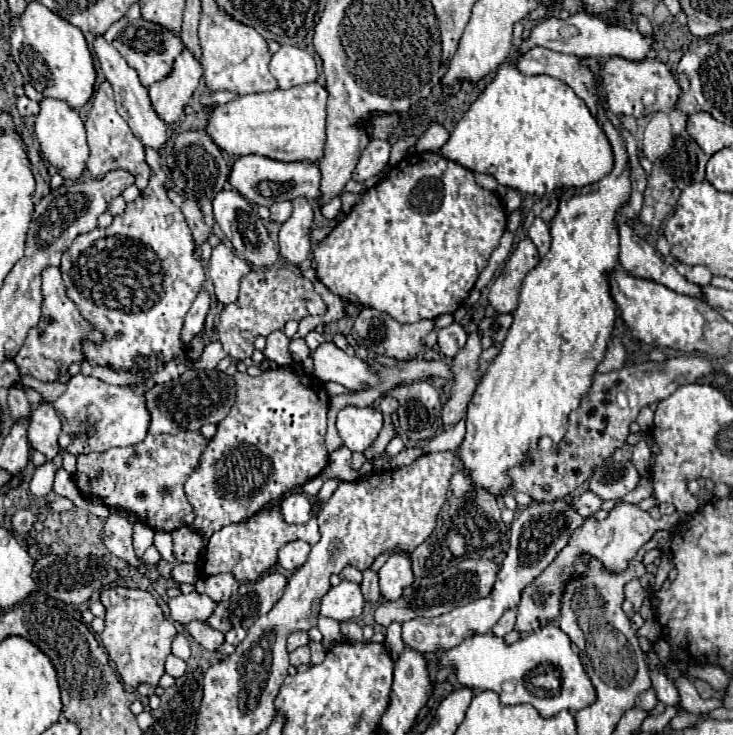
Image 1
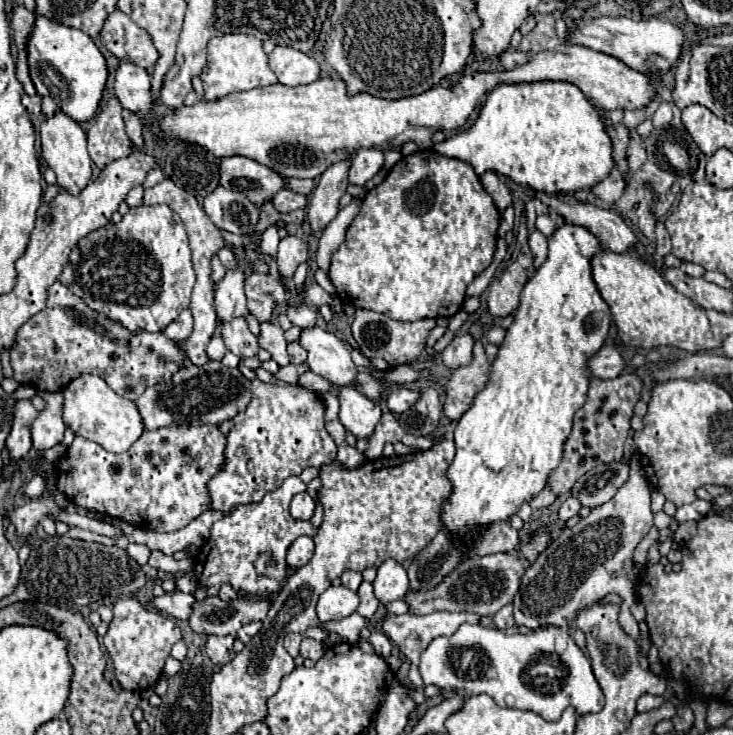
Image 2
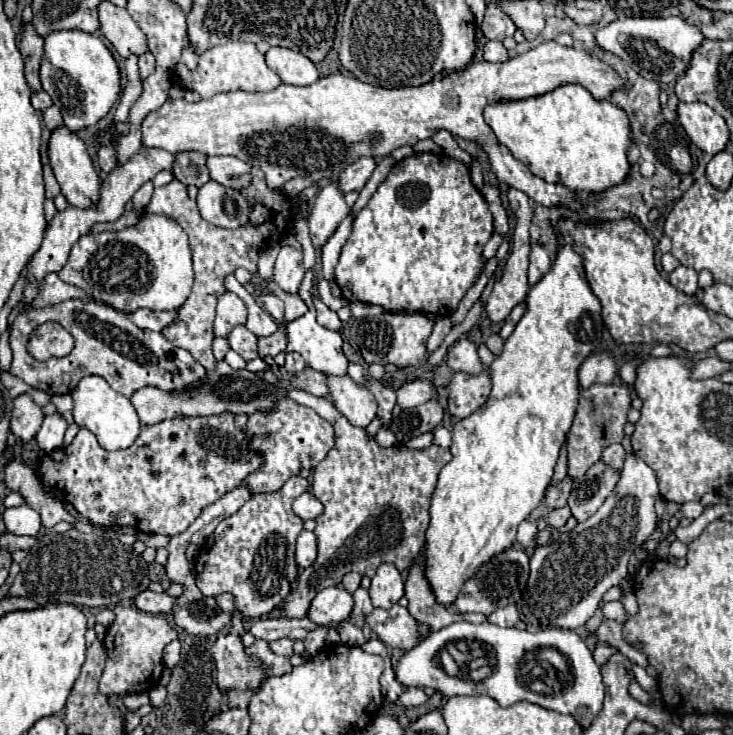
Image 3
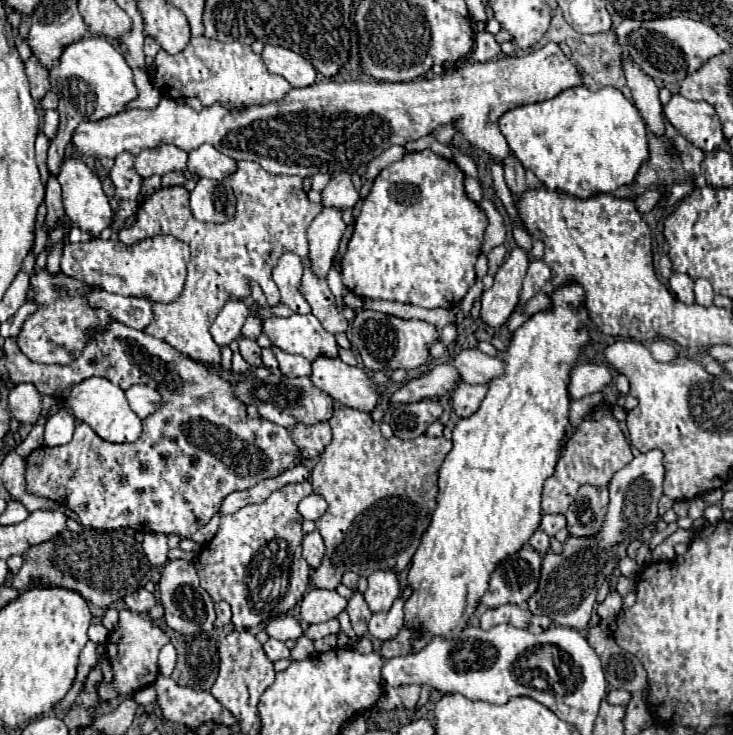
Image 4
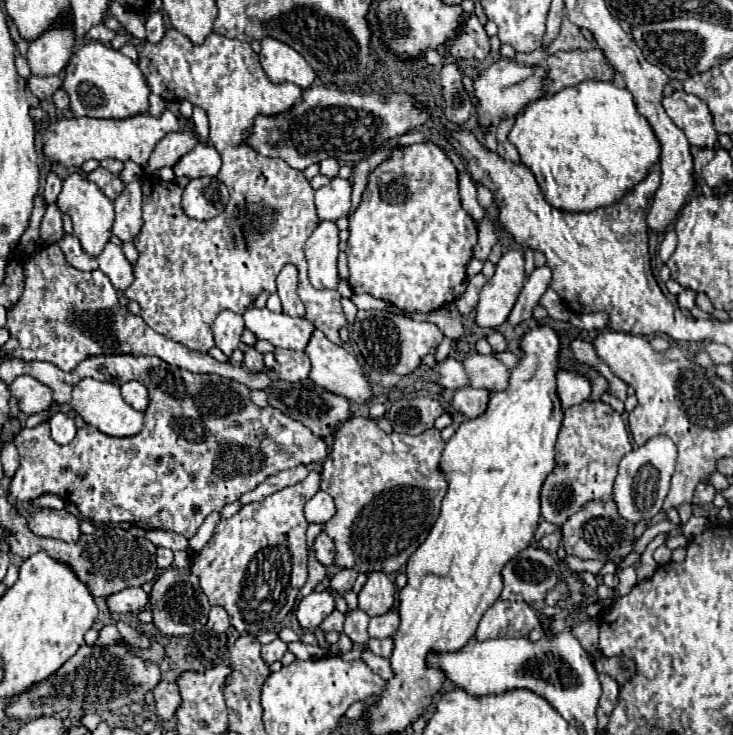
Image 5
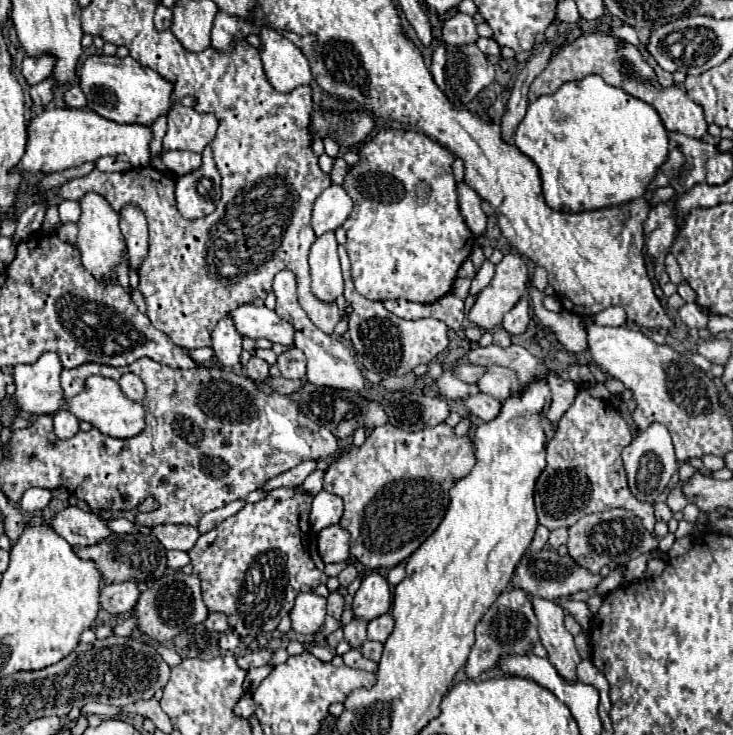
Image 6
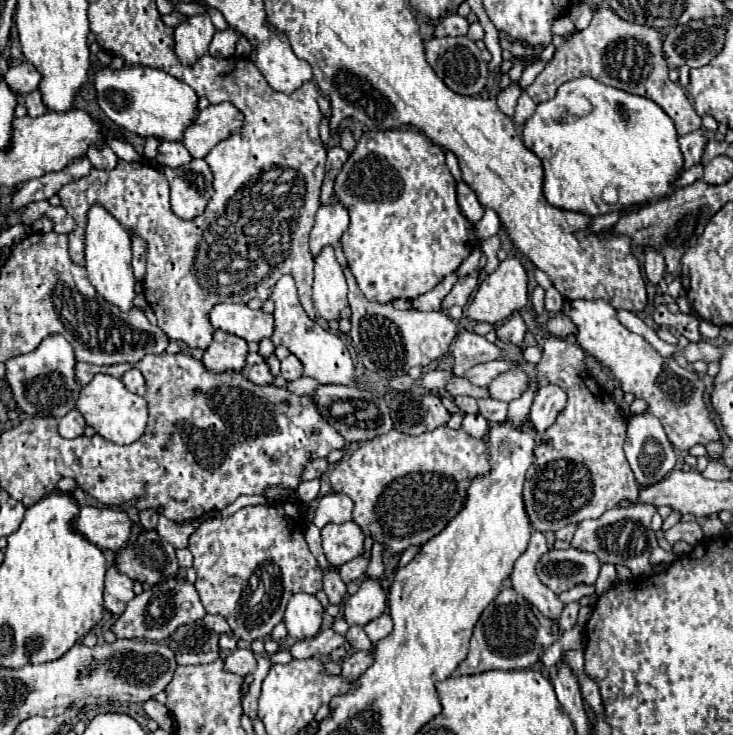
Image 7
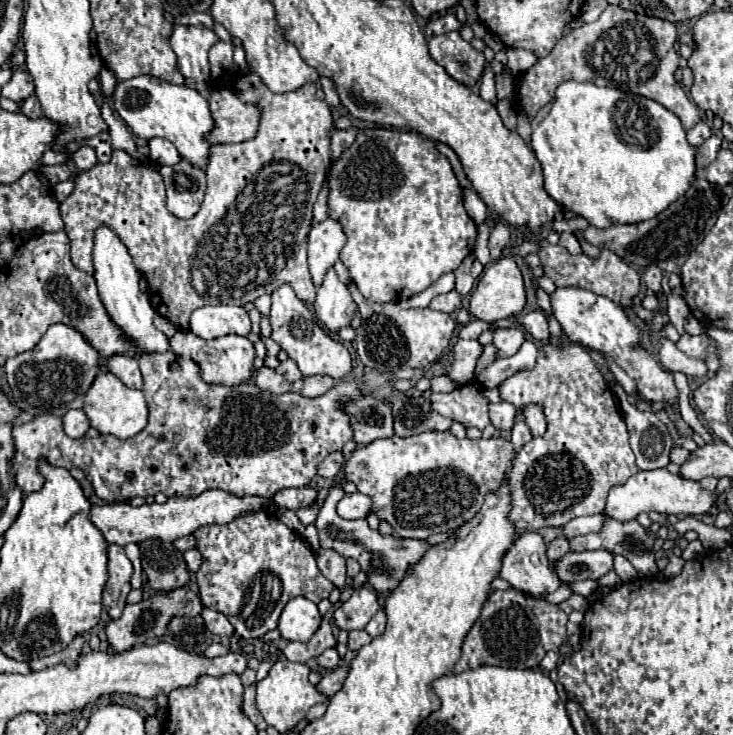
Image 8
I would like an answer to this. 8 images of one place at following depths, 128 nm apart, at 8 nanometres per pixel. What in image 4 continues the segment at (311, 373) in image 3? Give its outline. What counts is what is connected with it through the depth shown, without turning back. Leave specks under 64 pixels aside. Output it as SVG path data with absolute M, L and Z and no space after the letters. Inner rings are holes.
M250 374L250 376L246 376L246 382L234 384L234 392L246 406L254 402L258 406L258 412L262 418L272 420L286 428L292 428L294 424L310 426L310 424L326 422L326 420L330 420L332 410L334 410L334 400L330 396L326 396L326 392L316 388L308 376L302 376L302 378L270 376L266 380L258 380ZM134 384L126 390L126 398L130 408L138 414L138 418L148 418L154 410L158 410L160 406L160 394L156 390L152 390L150 386L144 384Z

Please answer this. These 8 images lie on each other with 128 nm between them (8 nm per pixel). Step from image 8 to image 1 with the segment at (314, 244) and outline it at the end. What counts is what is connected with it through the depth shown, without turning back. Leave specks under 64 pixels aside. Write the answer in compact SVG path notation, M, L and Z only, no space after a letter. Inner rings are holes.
M370 140L368 146L364 148L360 162L354 170L352 180L356 182L366 182L368 178L380 174L386 164L388 164L388 156L390 156L390 142L386 140Z

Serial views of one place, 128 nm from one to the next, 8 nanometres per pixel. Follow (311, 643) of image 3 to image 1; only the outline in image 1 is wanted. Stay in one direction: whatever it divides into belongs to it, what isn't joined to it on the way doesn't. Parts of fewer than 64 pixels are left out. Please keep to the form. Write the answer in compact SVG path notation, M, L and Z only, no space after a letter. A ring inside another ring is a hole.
M302 646L290 654L290 664L300 666L300 664L310 664L310 646Z

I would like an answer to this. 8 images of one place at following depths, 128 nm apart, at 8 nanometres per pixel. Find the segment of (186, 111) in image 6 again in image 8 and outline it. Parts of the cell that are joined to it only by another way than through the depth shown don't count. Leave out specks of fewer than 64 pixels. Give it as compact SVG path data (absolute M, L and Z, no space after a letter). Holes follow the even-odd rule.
M220 86L214 88L210 98L210 110L216 120L210 142L214 144L232 144L246 142L258 134L260 110L256 104L246 104L234 96L232 88Z

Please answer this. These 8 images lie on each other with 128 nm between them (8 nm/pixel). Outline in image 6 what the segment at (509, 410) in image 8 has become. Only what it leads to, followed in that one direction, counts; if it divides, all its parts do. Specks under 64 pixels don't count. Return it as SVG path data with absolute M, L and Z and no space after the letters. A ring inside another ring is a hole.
M482 392L464 398L464 404L466 404L466 408L470 410L472 416L478 416L484 422L494 420L498 416L500 408L502 408L502 402L500 400L488 396L488 394L482 394Z

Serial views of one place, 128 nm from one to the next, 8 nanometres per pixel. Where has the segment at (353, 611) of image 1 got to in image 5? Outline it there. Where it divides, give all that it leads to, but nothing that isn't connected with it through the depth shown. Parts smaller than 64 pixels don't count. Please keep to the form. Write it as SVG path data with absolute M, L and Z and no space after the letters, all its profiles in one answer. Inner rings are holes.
M322 590L322 592L310 592L308 596L304 596L298 604L298 610L296 610L296 618L300 622L302 628L306 630L314 630L322 624L322 620L334 610L334 598Z

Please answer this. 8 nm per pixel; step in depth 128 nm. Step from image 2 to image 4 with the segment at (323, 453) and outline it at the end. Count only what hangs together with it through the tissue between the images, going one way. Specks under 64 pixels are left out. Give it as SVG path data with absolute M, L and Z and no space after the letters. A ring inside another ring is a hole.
M320 422L314 426L296 424L294 428L290 428L290 432L292 432L296 446L300 448L300 460L316 458L318 454L324 452L324 448L332 440L332 432L330 432L328 422Z

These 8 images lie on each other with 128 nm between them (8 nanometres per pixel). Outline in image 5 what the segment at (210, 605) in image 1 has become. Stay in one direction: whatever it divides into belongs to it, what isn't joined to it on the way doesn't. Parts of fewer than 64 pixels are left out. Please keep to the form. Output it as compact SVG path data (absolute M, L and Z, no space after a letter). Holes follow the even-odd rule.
M124 588L122 592L110 594L106 604L112 614L138 614L148 604L148 594L142 588Z

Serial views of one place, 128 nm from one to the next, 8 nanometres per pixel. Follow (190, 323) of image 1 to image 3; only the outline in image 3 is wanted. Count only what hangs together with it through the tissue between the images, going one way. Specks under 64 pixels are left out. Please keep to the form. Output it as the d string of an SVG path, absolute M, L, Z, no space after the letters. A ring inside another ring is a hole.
M148 308L124 312L124 316L130 318L138 328L156 330L156 332L160 332L162 328L166 328L170 322L176 320L176 312L154 312L154 310L148 310Z

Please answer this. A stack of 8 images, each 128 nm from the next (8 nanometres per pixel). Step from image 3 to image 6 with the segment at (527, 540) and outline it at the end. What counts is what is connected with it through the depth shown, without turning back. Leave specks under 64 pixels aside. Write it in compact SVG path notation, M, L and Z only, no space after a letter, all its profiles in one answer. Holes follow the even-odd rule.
M558 528L558 530L552 530L552 532L550 532L548 544L550 544L552 548L558 548L558 546L562 546L562 544L566 544L566 542L568 542L568 528Z

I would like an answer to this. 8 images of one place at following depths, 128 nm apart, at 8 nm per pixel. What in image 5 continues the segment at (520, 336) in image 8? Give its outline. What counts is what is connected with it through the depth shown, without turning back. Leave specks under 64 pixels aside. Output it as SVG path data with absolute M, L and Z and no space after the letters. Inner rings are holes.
M548 266L536 268L532 272L532 276L526 278L524 288L522 288L522 292L520 292L510 316L508 316L508 322L512 326L516 326L516 324L532 318L532 310L538 306L538 302L548 286L550 286L550 268Z

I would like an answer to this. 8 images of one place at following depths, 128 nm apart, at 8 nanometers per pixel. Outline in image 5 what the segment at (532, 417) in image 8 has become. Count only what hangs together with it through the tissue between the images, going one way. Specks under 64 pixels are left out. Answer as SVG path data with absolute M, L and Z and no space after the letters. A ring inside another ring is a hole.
M558 370L556 372L556 392L562 404L562 410L574 406L574 404L582 404L584 400L590 398L590 380L588 376L582 376L578 372L566 372L566 370Z

